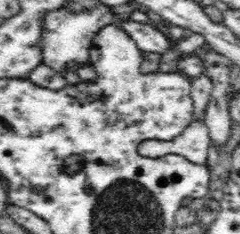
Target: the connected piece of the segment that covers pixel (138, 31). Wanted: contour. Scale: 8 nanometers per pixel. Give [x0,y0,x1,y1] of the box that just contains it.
[116,20,172,54]

